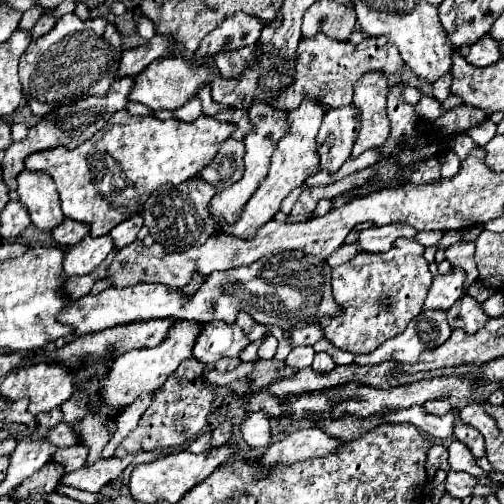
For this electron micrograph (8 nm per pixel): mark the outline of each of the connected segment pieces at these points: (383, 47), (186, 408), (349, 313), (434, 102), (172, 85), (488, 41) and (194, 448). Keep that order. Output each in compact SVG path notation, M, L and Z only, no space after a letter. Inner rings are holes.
M315 34L311 38L303 36L297 48L297 60L289 62L293 66L293 86L289 90L281 90L281 106L285 110L297 108L305 98L313 98L327 108L349 106L353 102L353 86L355 82L369 70L381 70L385 76L399 74L405 66L397 48L387 42L387 38L365 38L361 44L339 42L325 34Z
M195 358L185 360L175 374L167 378L163 388L153 396L151 406L139 420L139 426L121 442L125 452L151 452L155 448L179 448L187 444L195 434L199 434L207 426L207 414L213 402L213 390L207 388L201 374L205 364Z
M399 238L387 254L363 252L351 262L333 268L333 298L341 306L341 314L337 318L325 318L325 322L319 322L319 326L325 330L325 338L333 346L351 354L369 354L385 340L401 334L407 328L407 324L421 312L429 286L431 286L431 272L427 268L427 260L423 258L423 246L415 240ZM381 298L389 298L391 304L381 306Z
M431 96L421 98L421 100L415 104L415 110L417 110L417 114L419 114L421 118L431 120L431 122L435 122L439 116L443 116L443 114L447 112L447 110L441 106L441 102L439 102L437 98L431 98Z
M157 58L135 76L135 86L129 92L129 100L141 102L151 110L175 110L187 104L197 94L197 88L205 82L211 82L209 68L195 68L191 62L185 62L185 58Z
M487 34L485 38L481 38L477 44L469 46L465 50L465 58L467 62L471 62L473 66L487 66L487 64L495 64L503 58L503 52L499 48L499 44Z
M205 432L189 444L188 451L198 454L201 452L207 452L212 447L213 446L211 445L211 432Z

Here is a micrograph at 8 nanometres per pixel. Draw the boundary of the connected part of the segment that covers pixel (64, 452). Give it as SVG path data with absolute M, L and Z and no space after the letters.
M79 444L73 448L57 448L53 458L65 466L65 472L73 472L73 470L79 470L85 466L87 454L89 454L89 450L85 450L85 446Z

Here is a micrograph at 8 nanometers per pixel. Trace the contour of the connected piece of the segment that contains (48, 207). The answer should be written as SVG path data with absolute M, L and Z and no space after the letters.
M23 170L17 176L17 194L39 230L51 230L65 218L53 180L41 172Z

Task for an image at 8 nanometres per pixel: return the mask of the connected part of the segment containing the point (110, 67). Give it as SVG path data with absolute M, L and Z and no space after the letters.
M65 14L49 34L31 40L21 56L19 80L33 114L43 116L87 96L105 94L115 80L119 64L121 36L113 24L105 18L91 18L83 22L75 14Z

